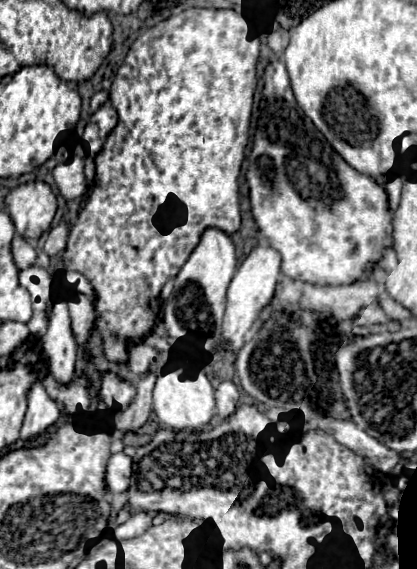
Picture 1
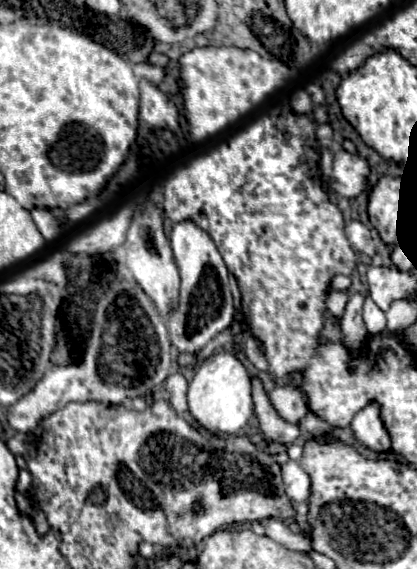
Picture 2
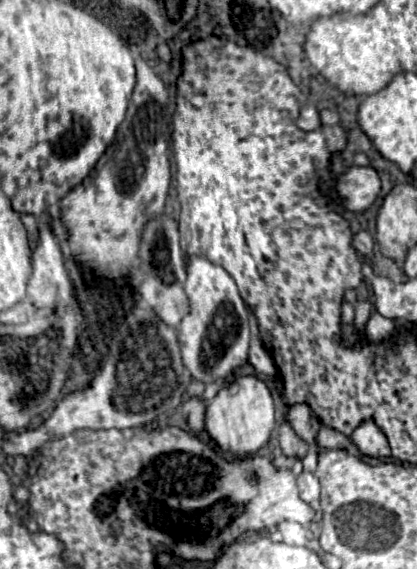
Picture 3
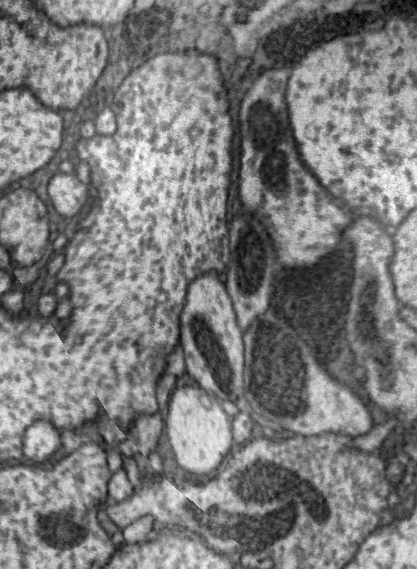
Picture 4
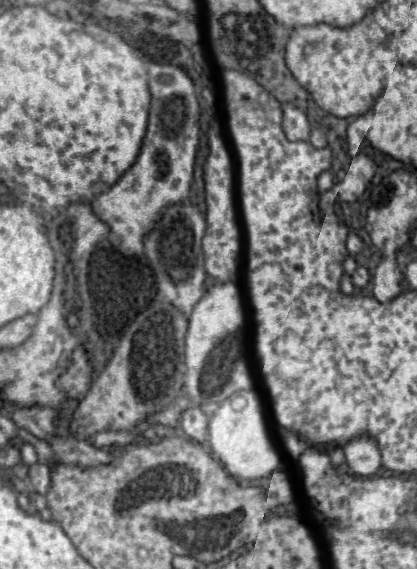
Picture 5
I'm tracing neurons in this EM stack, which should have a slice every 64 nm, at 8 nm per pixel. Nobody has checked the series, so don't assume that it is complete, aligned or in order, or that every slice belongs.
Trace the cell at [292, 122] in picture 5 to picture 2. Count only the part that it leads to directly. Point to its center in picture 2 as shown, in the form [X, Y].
[301, 103]

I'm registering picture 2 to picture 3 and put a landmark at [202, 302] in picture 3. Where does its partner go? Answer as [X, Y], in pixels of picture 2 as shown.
[187, 275]

